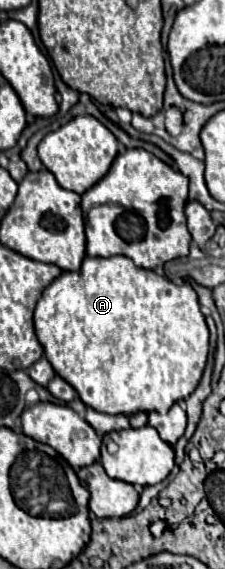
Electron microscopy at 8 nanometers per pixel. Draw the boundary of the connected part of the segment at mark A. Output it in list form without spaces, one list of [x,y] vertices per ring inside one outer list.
[[[86,256],[82,262],[82,268],[78,272],[62,272],[44,292],[42,298],[36,304],[34,310],[34,328],[36,328],[36,336],[44,348],[44,356],[46,360],[52,364],[52,368],[56,370],[58,376],[62,376],[80,396],[80,400],[104,414],[122,414],[122,416],[130,416],[136,412],[164,412],[168,410],[174,402],[188,398],[204,372],[206,366],[206,356],[208,356],[208,326],[206,320],[200,312],[200,304],[198,304],[198,296],[192,290],[190,284],[184,286],[176,286],[170,280],[166,280],[164,276],[154,274],[152,270],[144,270],[138,268],[130,258],[126,256],[110,256],[110,258],[92,258]]]

